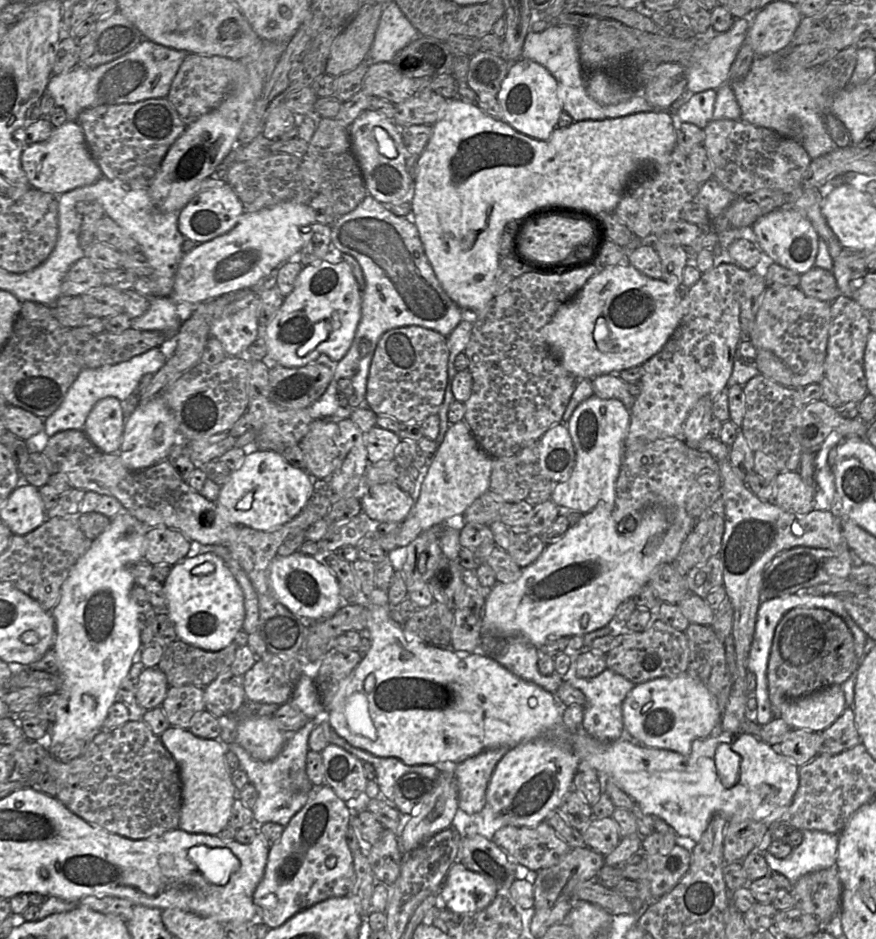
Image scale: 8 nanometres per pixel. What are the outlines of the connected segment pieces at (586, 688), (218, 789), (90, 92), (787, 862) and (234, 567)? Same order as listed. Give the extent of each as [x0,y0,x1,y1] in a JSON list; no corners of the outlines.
[[562,668,636,742],[161,726,237,835],[46,39,187,121],[763,830,838,884],[186,541,259,634]]

